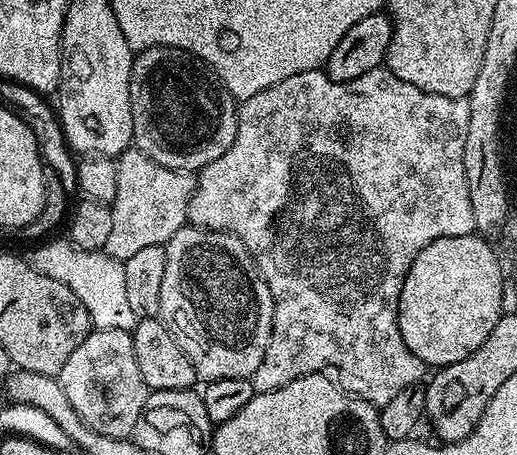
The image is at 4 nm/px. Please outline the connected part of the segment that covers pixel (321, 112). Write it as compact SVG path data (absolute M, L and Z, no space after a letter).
M386 67L366 71L366 75L358 75L358 79L349 81L332 81L324 69L311 69L290 75L290 79L282 79L282 83L274 83L274 87L258 91L258 95L243 98L238 109L238 131L234 143L230 143L230 151L226 151L226 155L218 155L214 163L199 170L196 189L190 199L188 219L199 229L233 233L251 255L266 287L270 287L274 307L272 334L266 355L262 355L258 371L254 371L250 378L253 393L278 391L278 387L286 387L286 383L294 383L294 379L302 379L302 375L336 369L335 380L344 392L379 407L390 403L390 399L394 399L394 395L399 395L405 387L419 385L425 380L424 361L418 359L418 355L414 355L414 351L410 351L402 339L402 331L398 327L398 299L402 283L410 271L410 263L414 263L422 247L434 243L434 239L439 237L476 233L474 207L470 207L470 187L466 187L464 166L466 131L469 127L470 107L465 98L427 93L414 87L414 83L398 79L398 75Z

